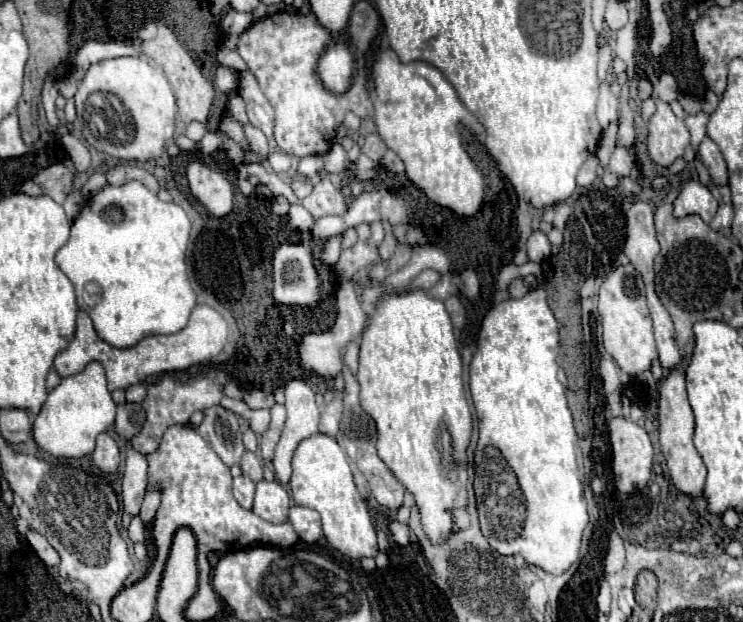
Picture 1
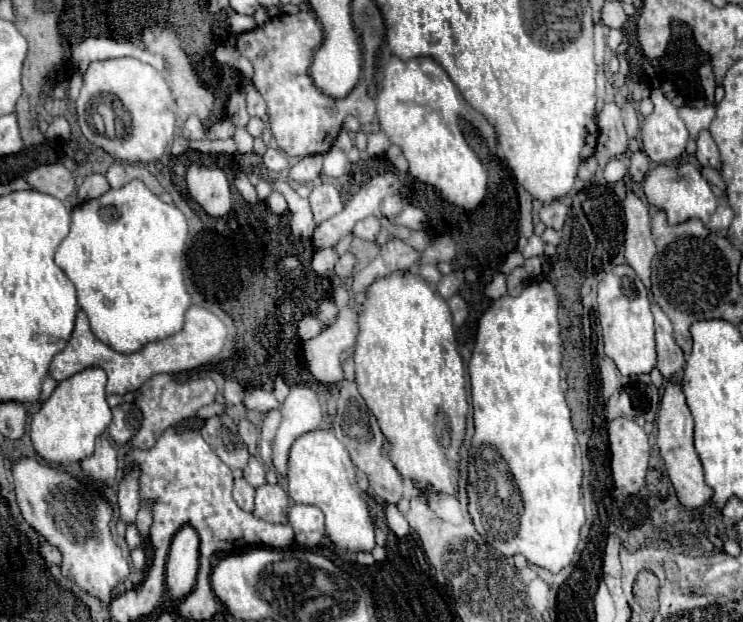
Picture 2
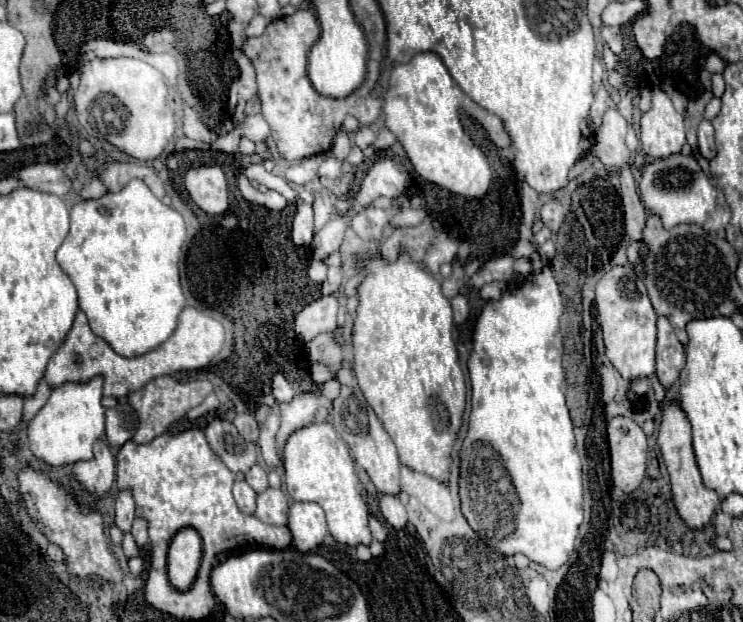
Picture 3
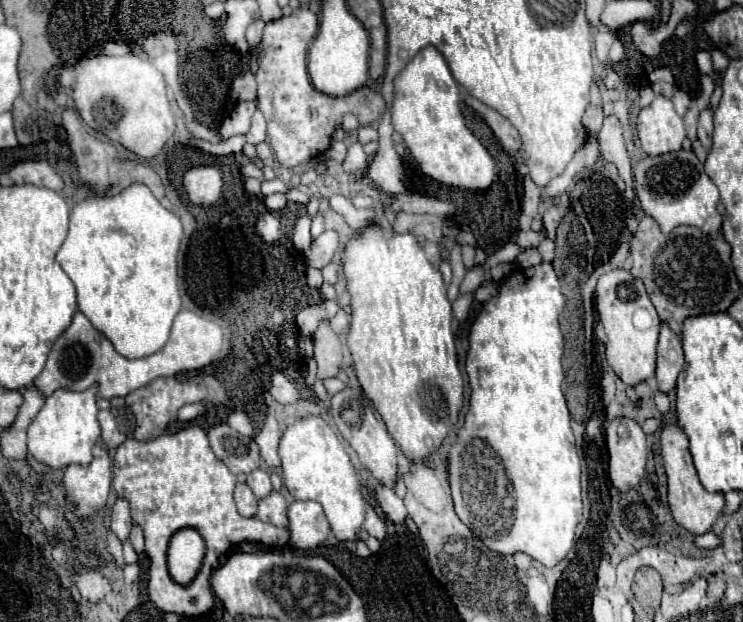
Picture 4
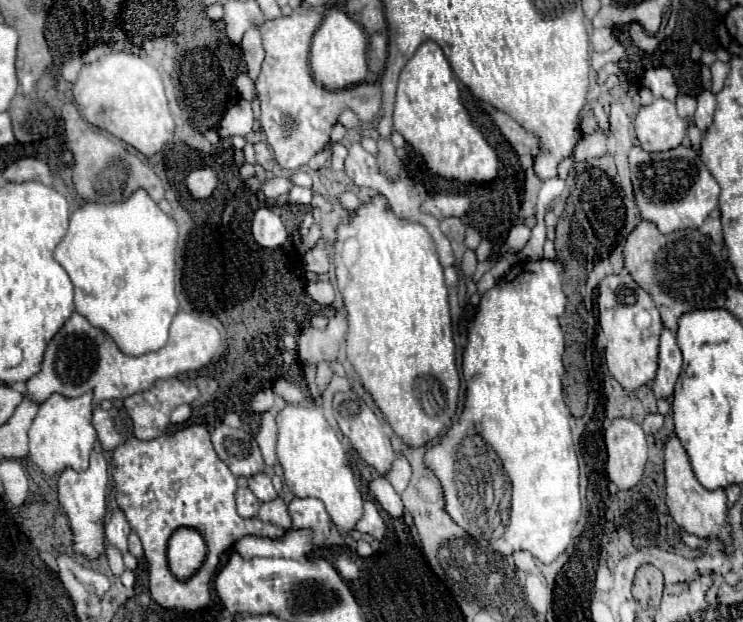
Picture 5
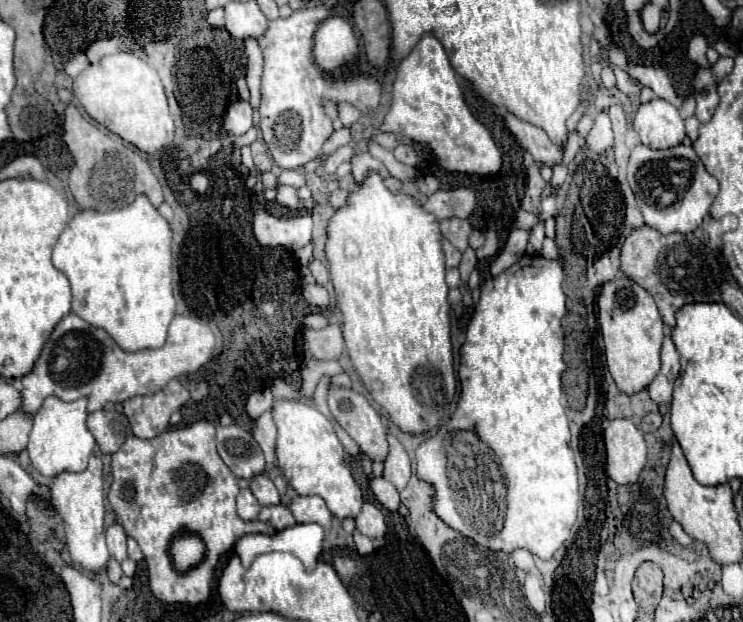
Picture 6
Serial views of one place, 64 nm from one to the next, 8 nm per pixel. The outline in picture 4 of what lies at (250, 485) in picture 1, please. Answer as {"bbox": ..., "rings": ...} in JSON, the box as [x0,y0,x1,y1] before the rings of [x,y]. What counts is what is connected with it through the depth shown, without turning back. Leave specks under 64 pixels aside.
{"bbox":[234,484,258,516],"rings":[[[236,484],[234,500],[236,500],[238,512],[240,512],[242,516],[254,516],[254,514],[256,514],[258,498],[252,494],[252,490],[248,488],[248,484]]]}

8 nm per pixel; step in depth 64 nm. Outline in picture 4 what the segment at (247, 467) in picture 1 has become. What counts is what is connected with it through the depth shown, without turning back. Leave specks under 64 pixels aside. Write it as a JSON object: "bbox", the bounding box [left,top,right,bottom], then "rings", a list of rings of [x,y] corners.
{"bbox":[246,470,272,498],"rings":[[[254,470],[248,474],[246,484],[252,488],[256,498],[264,498],[268,496],[268,492],[272,492],[272,484],[270,484],[270,476],[266,470]]]}

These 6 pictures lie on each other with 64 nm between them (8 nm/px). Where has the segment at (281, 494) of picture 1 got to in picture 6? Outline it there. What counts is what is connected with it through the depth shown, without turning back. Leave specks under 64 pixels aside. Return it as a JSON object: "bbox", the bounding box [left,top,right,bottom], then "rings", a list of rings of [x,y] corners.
{"bbox":[258,504,296,530],"rings":[[[278,504],[278,506],[264,506],[260,516],[258,516],[258,520],[266,522],[266,524],[272,524],[274,530],[284,530],[284,528],[296,524],[292,512],[286,506],[282,506],[282,504]]]}

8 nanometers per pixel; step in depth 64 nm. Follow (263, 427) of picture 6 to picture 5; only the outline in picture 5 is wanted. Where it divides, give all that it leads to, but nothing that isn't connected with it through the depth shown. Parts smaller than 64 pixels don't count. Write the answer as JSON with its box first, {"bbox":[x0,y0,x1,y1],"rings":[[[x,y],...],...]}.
{"bbox":[254,412,278,466],"rings":[[[270,412],[262,414],[262,422],[260,422],[260,430],[258,434],[254,436],[260,450],[262,450],[262,456],[264,456],[264,462],[268,466],[274,466],[278,462],[276,458],[276,438],[278,438],[278,428],[276,428],[276,420]]]}

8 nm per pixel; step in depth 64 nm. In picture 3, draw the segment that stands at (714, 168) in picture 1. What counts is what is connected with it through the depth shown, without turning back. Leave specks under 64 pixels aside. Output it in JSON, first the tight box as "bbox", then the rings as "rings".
{"bbox":[698,120,716,160],"rings":[[[702,120],[698,126],[698,150],[704,158],[712,160],[716,156],[716,146],[714,146],[714,128],[710,120]]]}

